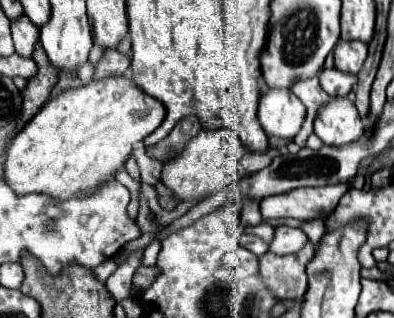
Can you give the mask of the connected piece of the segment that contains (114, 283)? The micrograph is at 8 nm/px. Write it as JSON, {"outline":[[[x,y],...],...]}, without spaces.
{"outline":[[[134,251],[124,263],[118,265],[118,269],[106,279],[106,287],[110,291],[110,295],[116,301],[122,301],[126,297],[130,297],[130,287],[132,287],[132,277],[134,271],[142,265],[142,251]]]}

